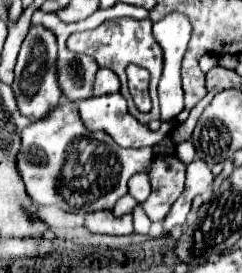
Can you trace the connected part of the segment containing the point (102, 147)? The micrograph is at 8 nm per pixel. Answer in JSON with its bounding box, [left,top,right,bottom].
[18,103,152,213]

